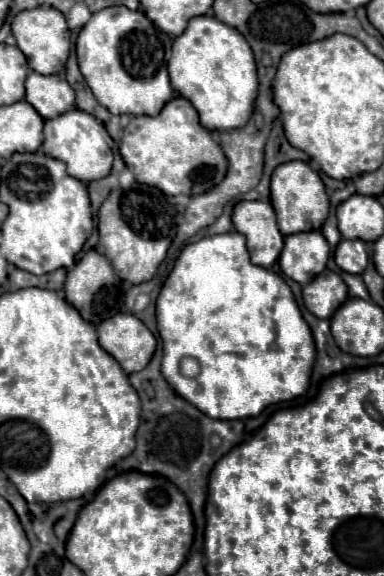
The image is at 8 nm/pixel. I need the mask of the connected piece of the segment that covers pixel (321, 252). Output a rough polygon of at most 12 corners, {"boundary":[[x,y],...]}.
{"boundary":[[319,230],[291,234],[279,256],[301,286],[325,270],[329,244]]}

